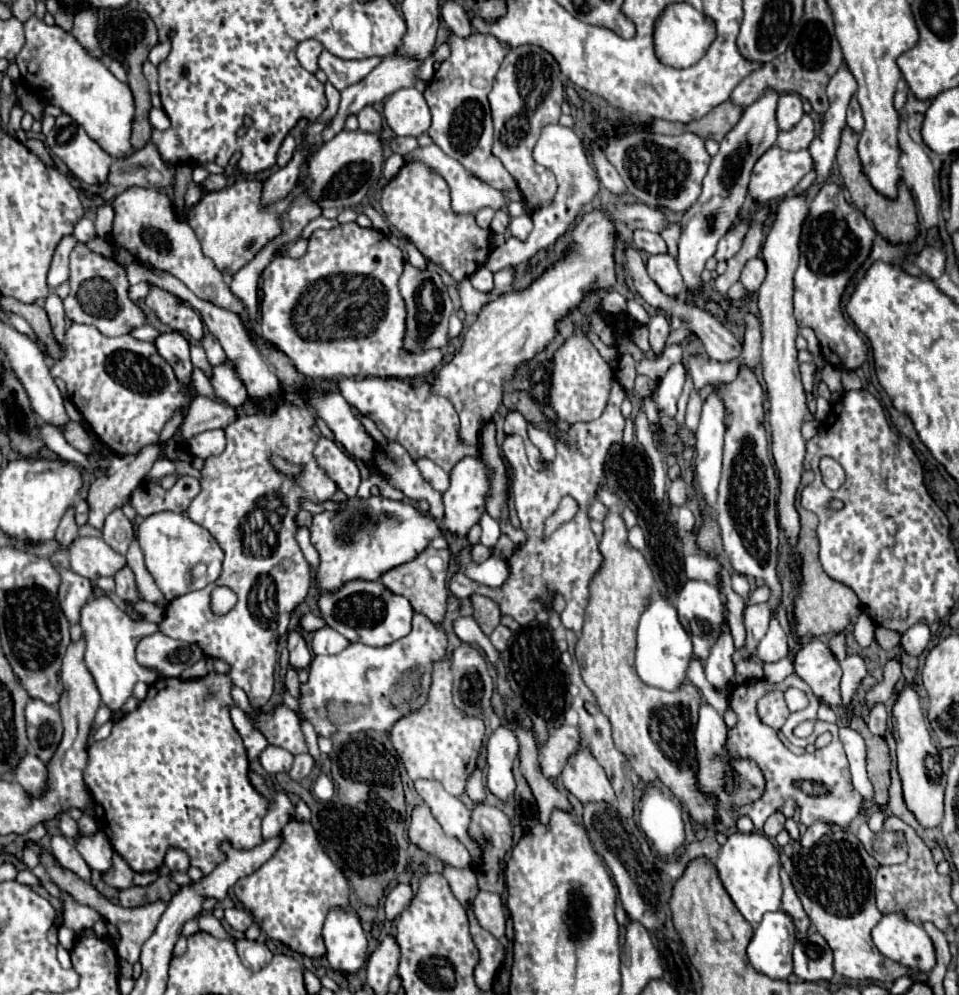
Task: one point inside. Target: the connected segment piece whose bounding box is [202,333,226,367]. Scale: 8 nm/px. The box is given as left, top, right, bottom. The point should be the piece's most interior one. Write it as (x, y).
(214, 352)

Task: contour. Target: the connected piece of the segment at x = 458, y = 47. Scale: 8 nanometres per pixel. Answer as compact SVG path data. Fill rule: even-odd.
M472 33L470 37L448 35L450 57L442 61L442 67L434 73L430 85L424 91L424 99L432 111L432 125L428 135L434 143L452 159L460 161L466 171L488 183L494 189L514 189L516 179L504 169L502 161L492 155L492 117L486 99L486 85L492 85L496 71L506 57L506 47L490 35Z

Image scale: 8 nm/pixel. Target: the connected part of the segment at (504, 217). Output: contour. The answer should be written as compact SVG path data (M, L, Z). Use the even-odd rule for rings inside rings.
M498 209L498 211L496 211L496 215L494 215L494 221L492 221L490 229L492 229L494 233L504 233L504 231L508 229L508 223L510 223L508 213L506 213L506 211L502 211L502 209Z

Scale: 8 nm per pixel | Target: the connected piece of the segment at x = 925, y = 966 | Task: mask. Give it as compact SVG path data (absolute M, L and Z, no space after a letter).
M902 913L884 915L872 929L872 941L884 957L908 967L914 975L928 973L936 965L932 939Z

